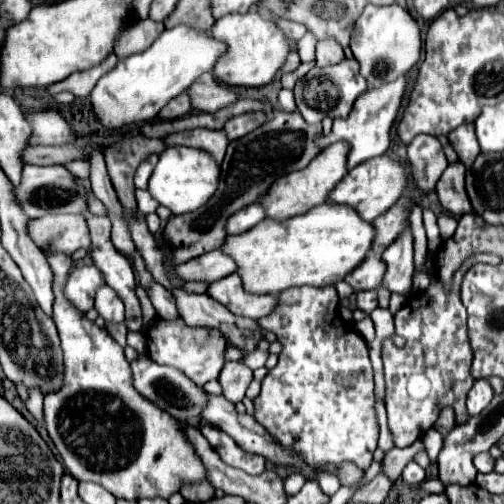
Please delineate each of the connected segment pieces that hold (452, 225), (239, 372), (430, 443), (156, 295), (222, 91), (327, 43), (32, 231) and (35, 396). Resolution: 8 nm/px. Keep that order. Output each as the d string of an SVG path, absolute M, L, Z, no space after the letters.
M441 215L437 219L437 225L439 225L439 231L441 231L441 239L447 241L457 229L457 219L453 215Z
M225 363L219 375L219 383L223 387L225 399L231 403L239 403L245 397L245 391L253 379L253 371L243 363Z
M429 429L427 431L427 435L423 435L423 445L425 445L425 451L427 451L427 455L429 455L429 459L431 459L431 463L437 459L437 455L439 455L439 451L441 451L441 435L435 431L435 429Z
M151 283L147 287L147 293L149 293L149 299L151 299L151 303L153 303L153 307L161 319L177 319L179 317L175 297L169 289L165 289L159 283Z
M205 73L199 79L195 79L193 85L187 89L187 95L195 111L213 113L229 103L235 103L235 93L229 87L221 85L213 77L213 73Z
M333 37L317 43L317 65L327 67L327 65L333 65L333 63L339 63L343 57L345 57L343 49Z
M47 215L29 223L29 235L47 253L65 253L91 245L89 225L83 215Z
M37 389L29 391L29 399L27 399L25 405L27 405L29 413L31 413L37 421L43 421L43 395L41 395L41 391L37 391Z

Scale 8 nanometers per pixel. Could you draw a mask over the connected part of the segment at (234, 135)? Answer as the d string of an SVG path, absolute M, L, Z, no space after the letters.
M263 111L237 115L229 121L229 125L225 125L225 133L229 135L229 139L239 139L239 137L255 131L257 127L261 127L265 121L267 121L267 115Z

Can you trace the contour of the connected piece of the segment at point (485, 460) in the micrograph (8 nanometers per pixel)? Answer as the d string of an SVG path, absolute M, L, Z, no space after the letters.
M479 453L475 459L473 459L477 471L481 473L491 473L493 471L493 465L495 465L495 459L489 455L489 453Z

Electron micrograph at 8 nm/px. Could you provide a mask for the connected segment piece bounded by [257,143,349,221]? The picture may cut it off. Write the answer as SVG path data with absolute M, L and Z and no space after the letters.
M335 143L335 145L327 147L325 151L321 151L305 169L293 171L291 175L283 175L281 179L277 179L277 183L273 183L269 187L269 191L265 191L265 195L261 195L261 199L257 199L257 203L263 205L263 209L265 209L265 217L281 221L281 219L289 219L289 217L307 213L311 207L325 203L329 191L347 173L347 165L345 165L347 151L349 151L347 143Z

